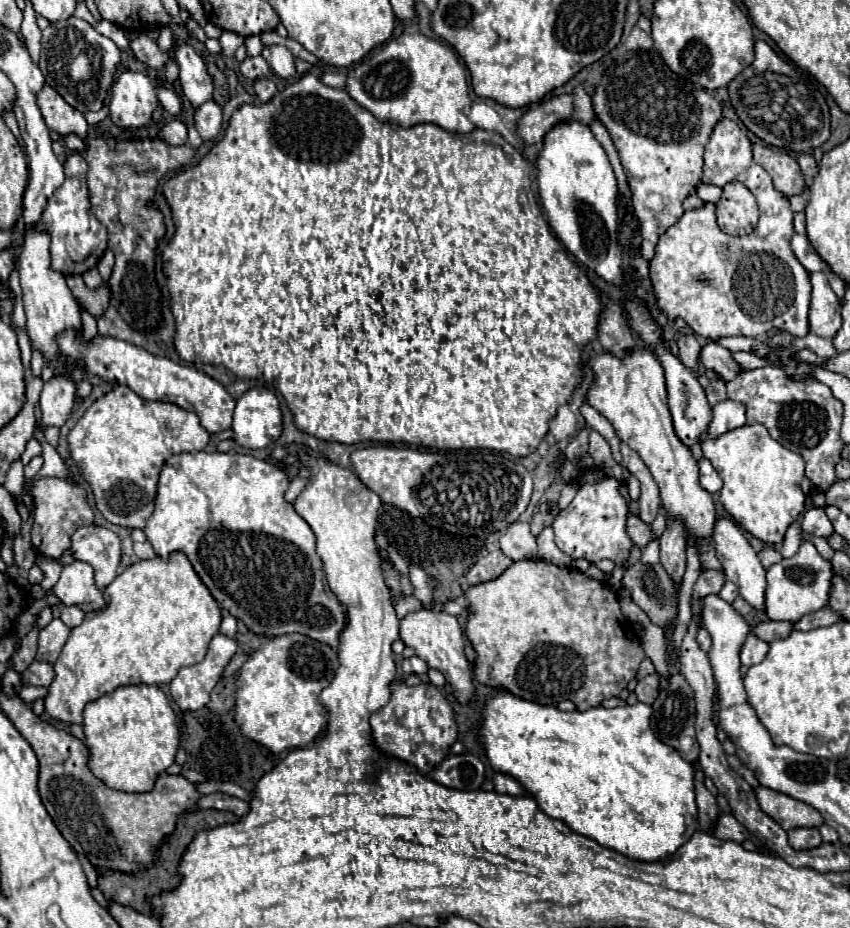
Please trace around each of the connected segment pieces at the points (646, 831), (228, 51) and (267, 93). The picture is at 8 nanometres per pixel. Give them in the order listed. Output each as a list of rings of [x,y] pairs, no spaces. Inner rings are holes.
[[[497,691],[485,707],[481,739],[493,769],[517,779],[525,791],[535,795],[537,805],[549,817],[565,821],[573,831],[629,859],[665,861],[697,831],[695,767],[679,751],[655,739],[649,717],[651,707],[645,703],[565,713],[549,705],[517,699],[507,691]]]
[[[223,31],[223,35],[219,37],[219,43],[221,43],[225,55],[233,55],[235,49],[239,45],[243,45],[243,37],[237,35],[237,33],[231,33],[231,31]]]
[[[261,77],[255,81],[255,93],[259,97],[259,101],[269,101],[273,95],[275,95],[275,83],[267,77]]]

